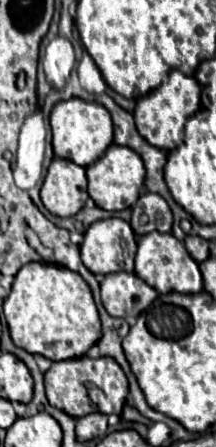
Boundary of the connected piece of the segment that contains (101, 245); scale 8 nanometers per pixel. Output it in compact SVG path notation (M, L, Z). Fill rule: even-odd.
M110 217L102 221L94 221L86 233L84 241L80 245L80 257L82 263L94 273L94 275L108 275L116 271L134 271L134 255L136 255L136 237L128 221Z

